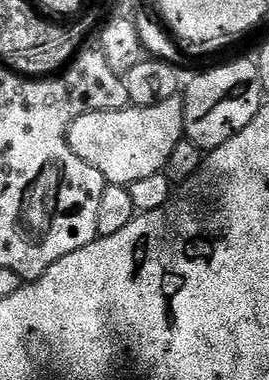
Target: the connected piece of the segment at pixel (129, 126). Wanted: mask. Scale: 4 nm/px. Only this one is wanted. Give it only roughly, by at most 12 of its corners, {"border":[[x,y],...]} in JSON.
{"border":[[179,97],[86,111],[81,161],[122,187],[163,171],[184,137]]}

